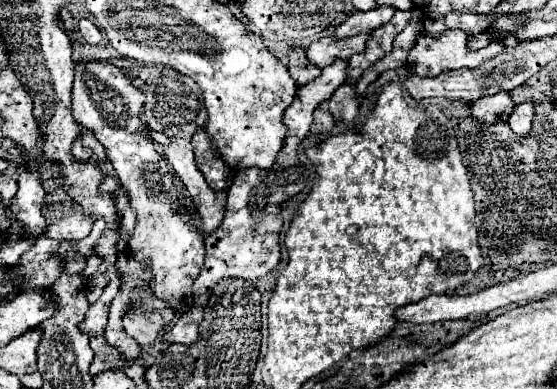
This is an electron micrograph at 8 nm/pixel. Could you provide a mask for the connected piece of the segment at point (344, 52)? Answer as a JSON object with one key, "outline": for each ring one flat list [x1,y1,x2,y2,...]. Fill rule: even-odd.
{"outline":[[362,33,356,37,346,37,346,39,324,37,324,39,314,41,306,49,306,57,310,63,314,63,320,69,334,63,334,59,346,59,348,61,350,55,366,51,366,39,368,37,370,37,368,33]]}

